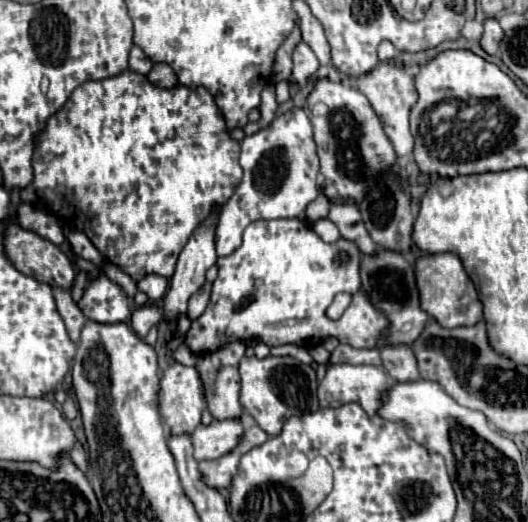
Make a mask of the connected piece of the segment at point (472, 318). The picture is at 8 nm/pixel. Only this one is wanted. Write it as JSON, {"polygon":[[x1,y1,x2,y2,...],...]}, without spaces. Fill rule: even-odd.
{"polygon":[[452,253,422,255,416,261,416,283,420,289,420,305,442,327,472,327,482,319,482,303,476,287,466,275,460,259]]}

